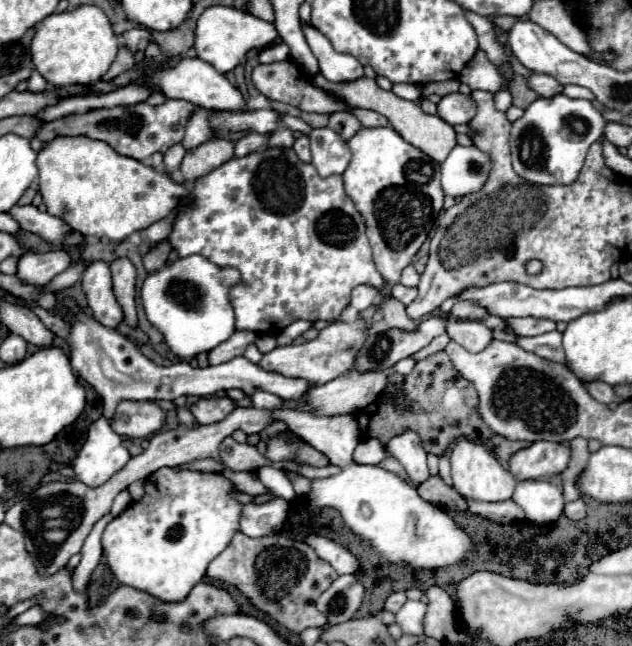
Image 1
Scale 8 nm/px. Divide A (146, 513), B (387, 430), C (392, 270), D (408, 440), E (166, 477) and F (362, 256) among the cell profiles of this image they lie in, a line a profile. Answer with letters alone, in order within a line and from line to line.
A E
B
C
D
F

